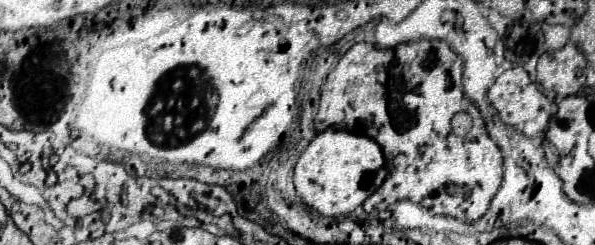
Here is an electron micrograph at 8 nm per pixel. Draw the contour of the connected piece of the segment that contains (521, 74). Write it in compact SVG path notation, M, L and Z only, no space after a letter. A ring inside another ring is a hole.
M512 68L502 72L496 82L490 86L488 90L488 100L490 104L498 110L500 118L504 120L504 124L512 126L514 130L530 136L530 138L542 138L550 116L552 116L552 102L546 98L546 94L530 80L530 76L526 74L524 68Z

